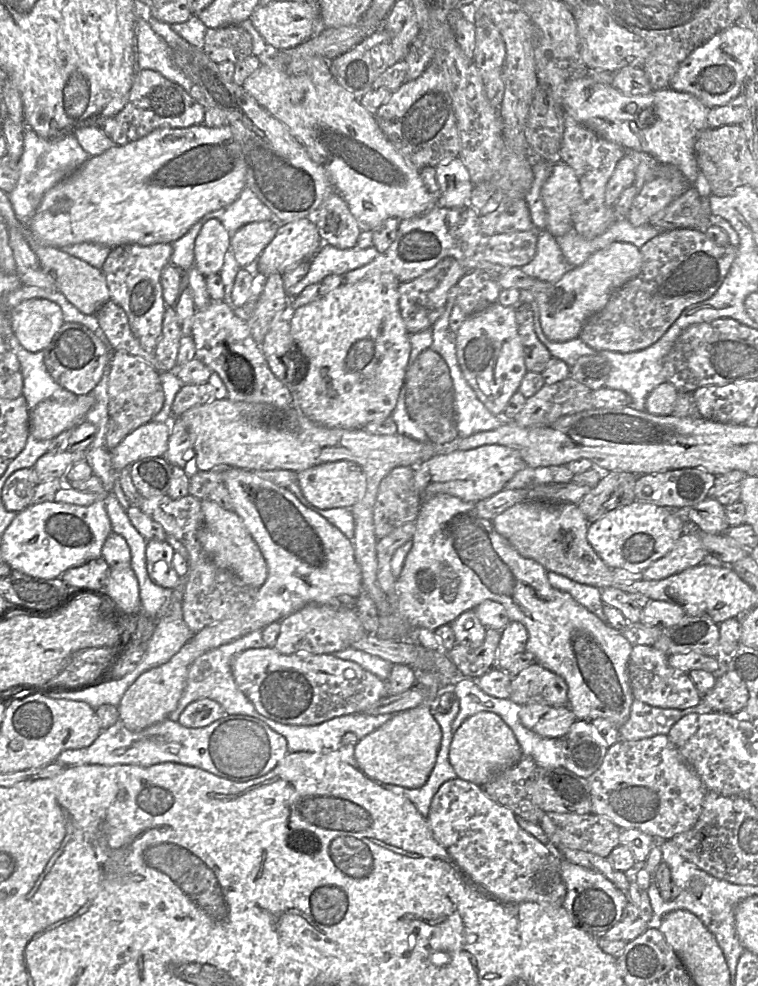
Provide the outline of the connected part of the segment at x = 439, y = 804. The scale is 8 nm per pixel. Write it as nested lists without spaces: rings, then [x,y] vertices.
[[[460,777],[450,779],[444,782],[432,798],[427,821],[432,831],[435,840],[442,845],[456,864],[462,869],[466,876],[482,891],[489,896],[494,897],[500,901],[509,903],[522,903],[522,902],[537,902],[548,904],[552,906],[563,906],[567,893],[565,882],[561,877],[561,863],[564,859],[559,850],[552,844],[543,844],[537,840],[530,833],[525,831],[518,823],[517,817],[514,812],[498,802],[492,800],[483,790],[483,788],[473,782],[464,780]]]

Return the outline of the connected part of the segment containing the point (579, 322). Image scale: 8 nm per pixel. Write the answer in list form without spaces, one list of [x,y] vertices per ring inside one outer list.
[[[613,242],[592,254],[582,265],[568,271],[556,283],[549,283],[525,274],[520,268],[509,268],[498,274],[501,289],[528,289],[537,301],[540,322],[545,335],[553,342],[566,342],[579,337],[585,322],[602,310],[611,295],[635,278],[642,269],[639,248],[625,242]]]

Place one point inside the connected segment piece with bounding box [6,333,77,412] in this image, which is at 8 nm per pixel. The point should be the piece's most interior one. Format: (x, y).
(39, 385)

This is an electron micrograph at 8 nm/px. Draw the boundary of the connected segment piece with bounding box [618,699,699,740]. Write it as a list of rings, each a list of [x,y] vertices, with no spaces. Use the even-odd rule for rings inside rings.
[[[634,699],[628,720],[618,728],[619,740],[667,735],[684,715],[698,711],[695,707],[684,710],[653,707]]]

